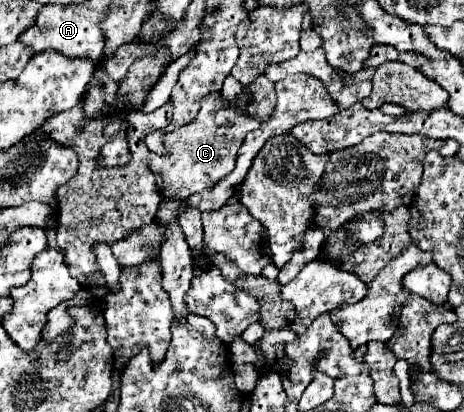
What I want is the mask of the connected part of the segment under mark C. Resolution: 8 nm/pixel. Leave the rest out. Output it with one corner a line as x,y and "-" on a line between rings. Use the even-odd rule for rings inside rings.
217,93
211,97
203,97
195,121
165,135
163,145
169,153
149,153
149,169
155,175
159,195
175,197
181,201
193,193
213,189
223,177
233,171
239,147
243,145
247,133
251,133
253,129
259,129
259,121
243,113
231,113
229,109
223,109
223,105
219,105

